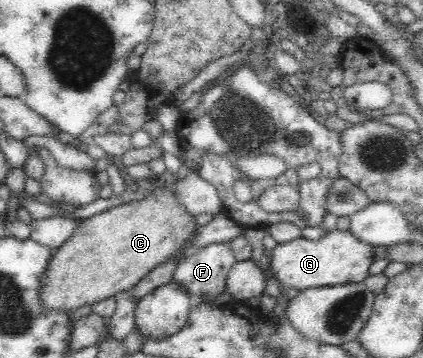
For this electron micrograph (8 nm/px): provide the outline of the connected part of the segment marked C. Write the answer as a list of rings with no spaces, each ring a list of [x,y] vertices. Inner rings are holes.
[[[159,182],[151,185],[150,194],[143,200],[119,204],[115,208],[77,221],[74,233],[59,248],[53,250],[39,277],[38,299],[41,307],[69,315],[81,306],[91,306],[132,289],[157,264],[185,249],[191,231],[195,228],[192,218],[177,196]]]

